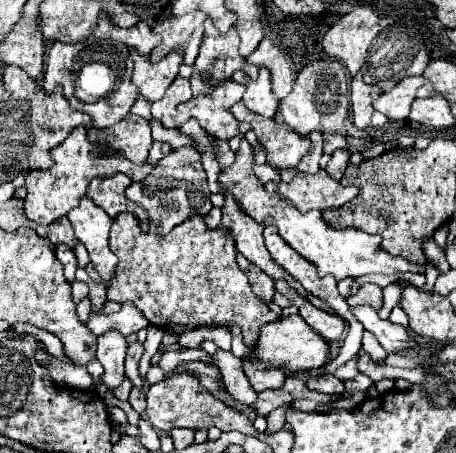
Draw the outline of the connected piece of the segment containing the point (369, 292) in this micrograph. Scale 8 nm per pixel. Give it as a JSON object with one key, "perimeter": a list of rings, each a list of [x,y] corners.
{"perimeter":[[[365,283],[365,285],[359,287],[357,293],[353,293],[353,295],[347,299],[347,303],[349,303],[351,307],[365,303],[365,305],[371,305],[371,307],[375,307],[375,309],[381,309],[381,307],[383,307],[383,291],[381,291],[379,285]]]}

